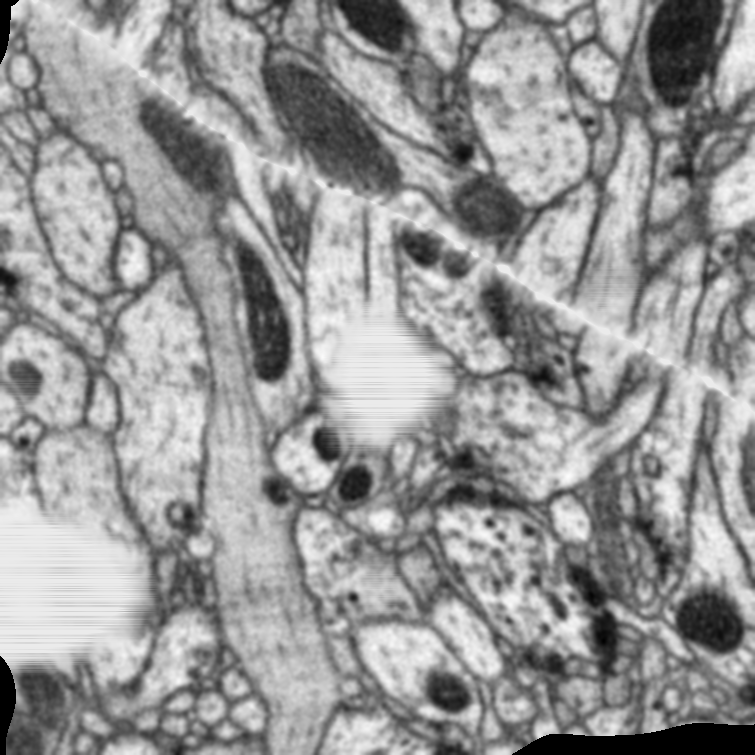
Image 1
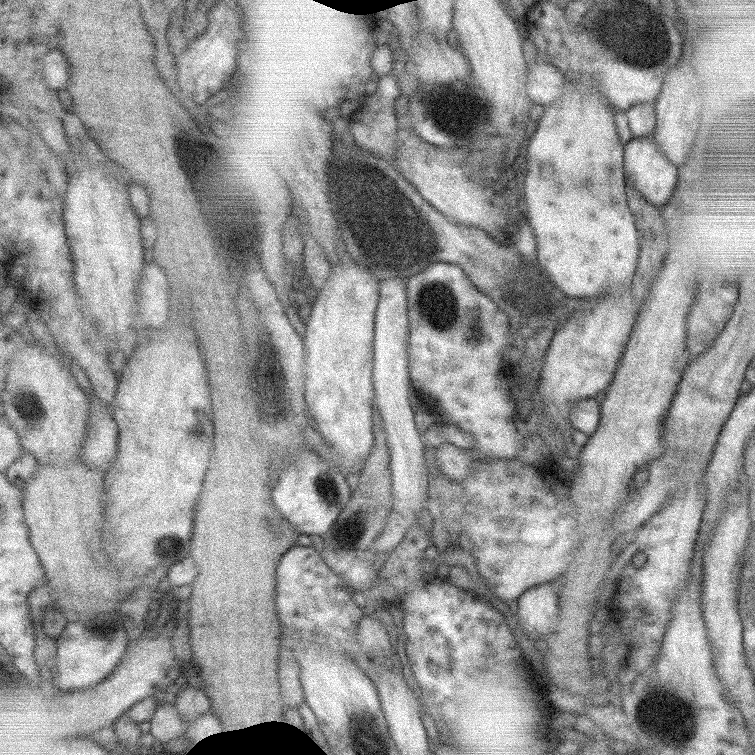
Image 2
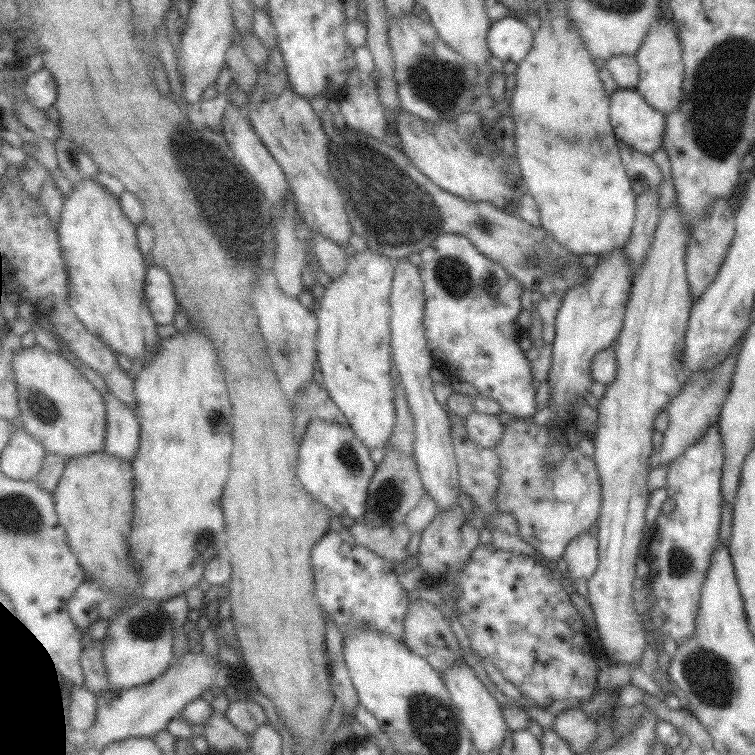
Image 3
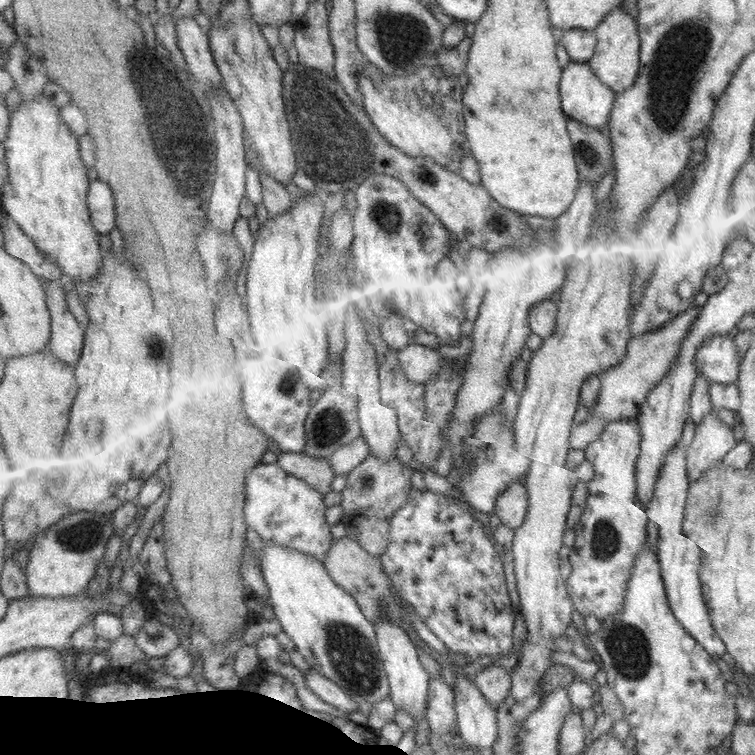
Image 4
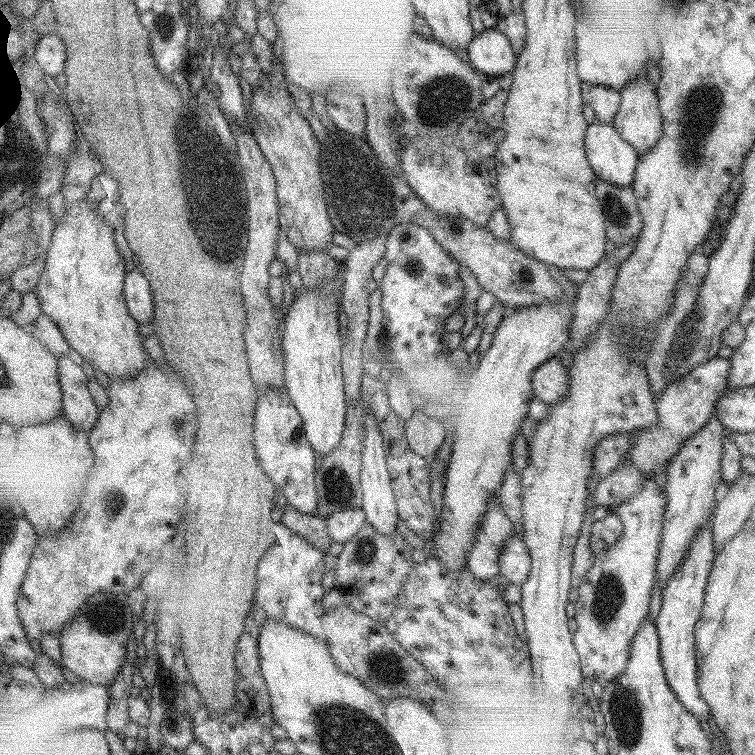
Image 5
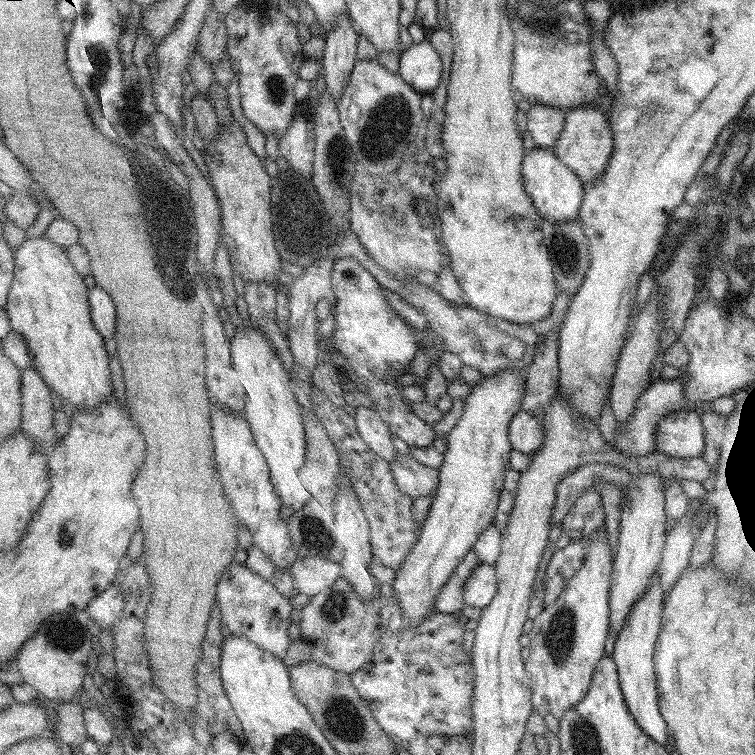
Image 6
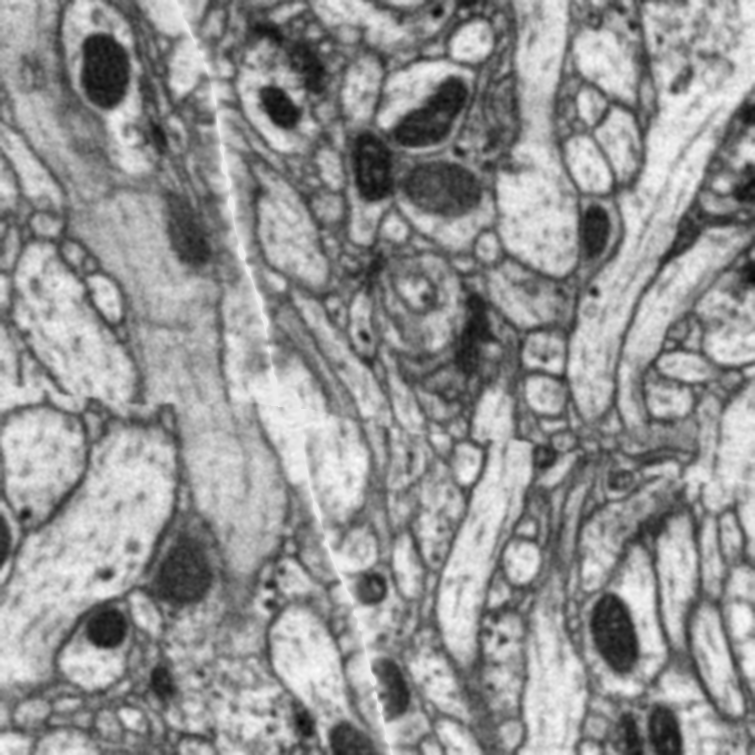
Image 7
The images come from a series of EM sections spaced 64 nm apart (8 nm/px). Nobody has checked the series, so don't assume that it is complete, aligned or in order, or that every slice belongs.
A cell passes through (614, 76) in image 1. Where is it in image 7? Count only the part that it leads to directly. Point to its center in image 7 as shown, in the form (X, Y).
(588, 165)

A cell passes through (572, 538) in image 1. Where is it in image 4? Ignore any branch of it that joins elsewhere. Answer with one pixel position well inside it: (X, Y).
(513, 505)

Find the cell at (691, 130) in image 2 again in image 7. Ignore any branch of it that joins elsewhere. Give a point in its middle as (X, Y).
(620, 136)

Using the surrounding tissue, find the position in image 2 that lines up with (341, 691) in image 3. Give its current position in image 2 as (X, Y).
(286, 684)

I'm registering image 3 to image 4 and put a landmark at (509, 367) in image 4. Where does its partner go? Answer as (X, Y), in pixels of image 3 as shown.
(580, 422)

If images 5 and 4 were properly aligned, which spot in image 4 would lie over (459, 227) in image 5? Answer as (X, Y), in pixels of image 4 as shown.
(430, 177)

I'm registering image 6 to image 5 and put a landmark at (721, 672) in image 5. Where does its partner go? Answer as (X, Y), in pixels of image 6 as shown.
(682, 696)

